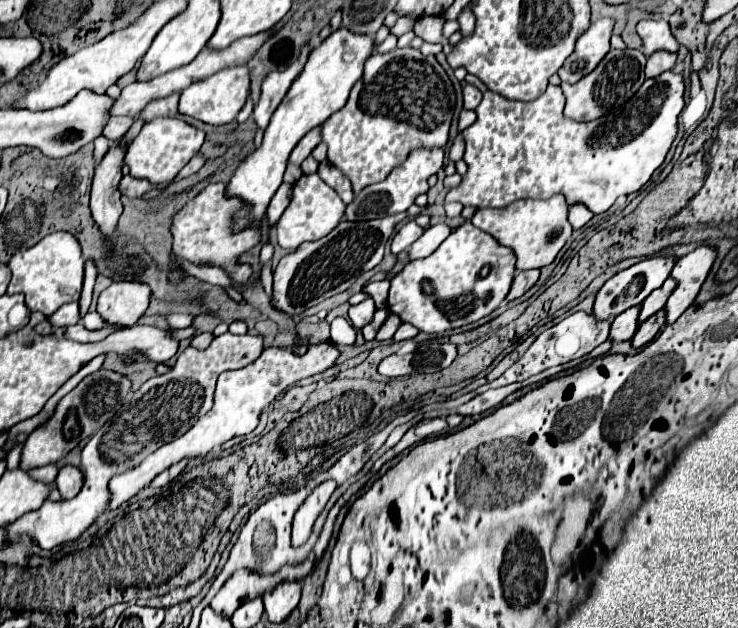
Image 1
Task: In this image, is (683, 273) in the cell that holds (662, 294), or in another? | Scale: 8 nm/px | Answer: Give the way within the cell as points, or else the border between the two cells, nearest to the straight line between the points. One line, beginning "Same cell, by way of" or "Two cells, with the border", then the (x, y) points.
Two cells, with the border (664, 308), (665, 302), (668, 302), (670, 295), (672, 295), (673, 290), (677, 287), (676, 279), (670, 276)

